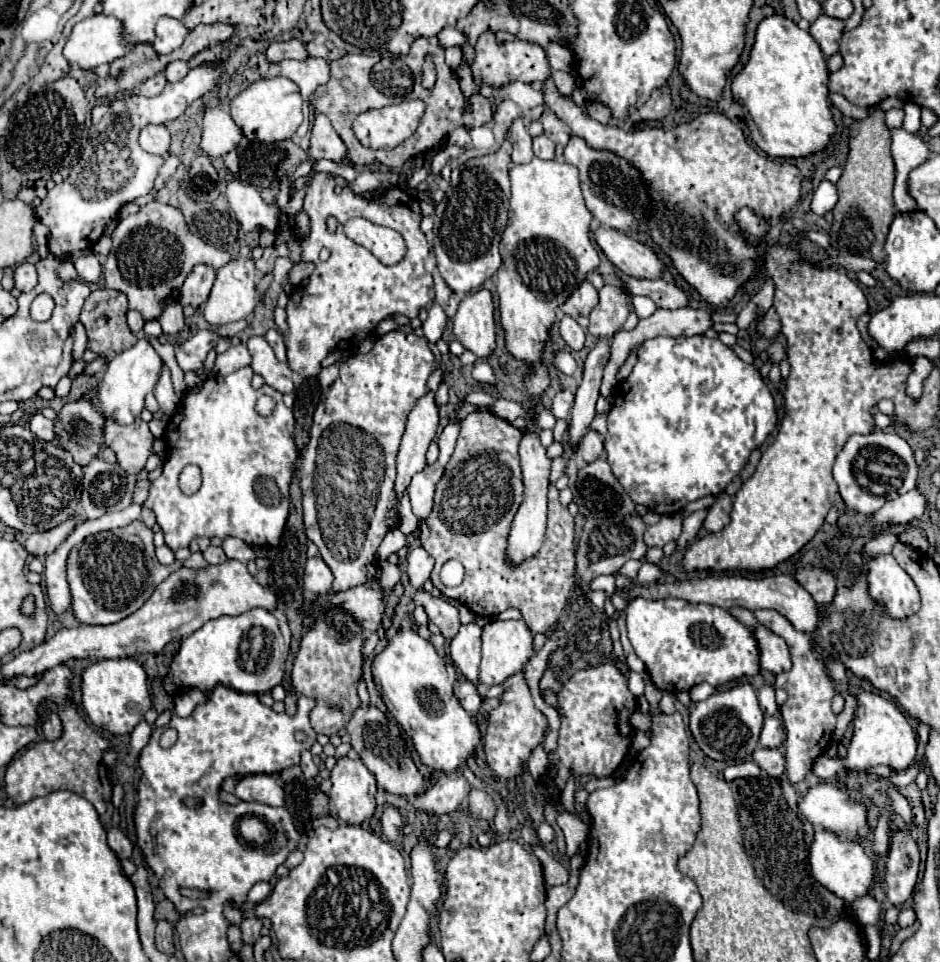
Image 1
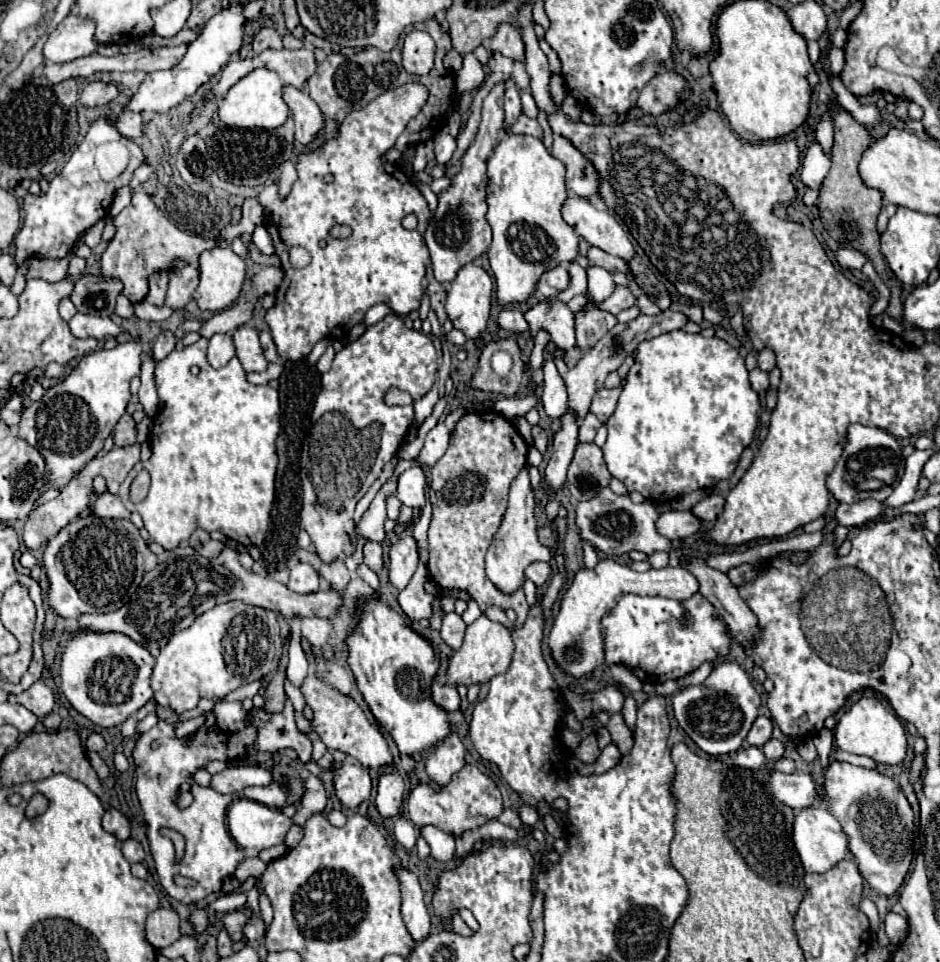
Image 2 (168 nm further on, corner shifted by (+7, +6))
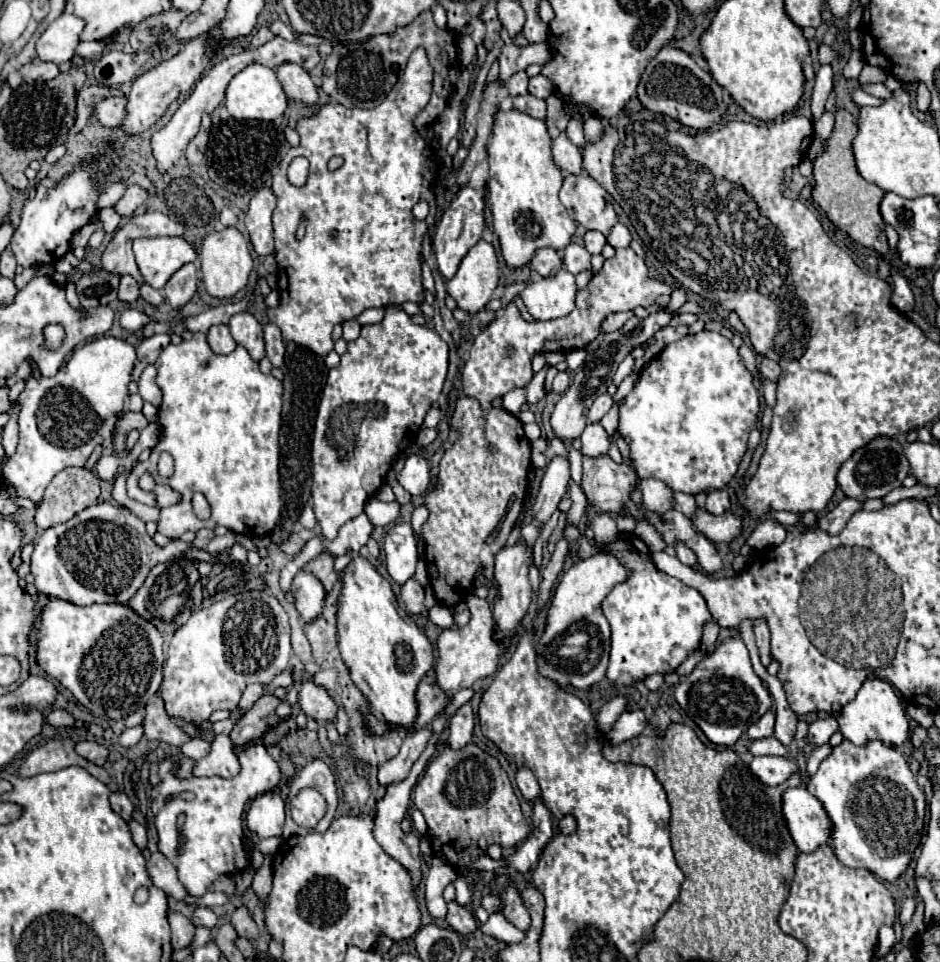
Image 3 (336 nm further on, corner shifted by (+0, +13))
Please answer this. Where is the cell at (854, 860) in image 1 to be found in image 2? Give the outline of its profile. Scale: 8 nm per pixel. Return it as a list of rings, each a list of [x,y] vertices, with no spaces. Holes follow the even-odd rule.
[[[815,806],[815,808],[805,808],[795,814],[793,822],[793,842],[799,852],[799,858],[803,862],[805,872],[815,872],[823,874],[831,870],[831,866],[839,864],[847,854],[847,834],[839,826],[839,822],[833,818],[833,814],[827,808]]]

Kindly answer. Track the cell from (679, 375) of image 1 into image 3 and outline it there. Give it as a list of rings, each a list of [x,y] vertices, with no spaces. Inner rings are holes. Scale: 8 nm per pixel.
[[[714,331],[686,335],[664,347],[638,375],[632,393],[620,407],[618,433],[630,447],[630,463],[638,477],[654,477],[680,493],[708,493],[728,485],[742,455],[748,449],[748,435],[758,427],[760,399],[752,385],[752,375],[742,365],[732,341]]]

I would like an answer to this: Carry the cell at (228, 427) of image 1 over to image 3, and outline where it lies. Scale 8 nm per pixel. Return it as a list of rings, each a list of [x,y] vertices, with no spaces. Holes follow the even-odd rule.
[[[194,333],[190,341],[168,345],[154,363],[162,405],[158,425],[162,437],[152,449],[150,459],[136,463],[126,479],[128,497],[156,507],[156,495],[138,487],[138,479],[150,473],[156,485],[170,485],[182,493],[182,503],[160,509],[158,531],[178,539],[184,531],[224,525],[226,529],[246,535],[264,537],[270,533],[282,511],[280,497],[280,445],[278,431],[282,421],[282,383],[258,369],[248,351],[238,345],[230,355],[214,355],[204,333]],[[162,451],[174,457],[174,475],[164,479],[156,471]],[[200,491],[212,507],[212,517],[200,521],[192,511],[192,495]]]

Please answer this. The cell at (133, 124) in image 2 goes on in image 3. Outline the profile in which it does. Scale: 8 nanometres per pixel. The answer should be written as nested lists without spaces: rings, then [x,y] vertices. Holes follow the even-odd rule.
[[[126,97],[102,99],[102,103],[96,103],[94,107],[94,117],[104,127],[118,127],[124,117],[124,107],[126,107]]]

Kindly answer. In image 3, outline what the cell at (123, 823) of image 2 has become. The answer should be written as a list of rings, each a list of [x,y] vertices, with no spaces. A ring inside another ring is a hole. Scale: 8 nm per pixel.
[[[122,791],[110,793],[110,805],[112,805],[112,809],[114,809],[124,821],[130,821],[132,811],[134,811],[134,805],[132,805],[132,801],[126,797],[126,793],[122,793]]]

